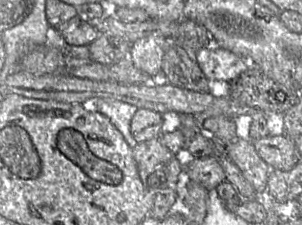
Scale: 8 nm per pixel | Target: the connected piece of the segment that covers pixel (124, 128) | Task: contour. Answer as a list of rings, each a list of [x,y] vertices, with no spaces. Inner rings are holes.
[[[101,98],[97,100],[97,110],[109,118],[132,149],[139,144],[131,133],[131,121],[138,107],[119,100]]]

